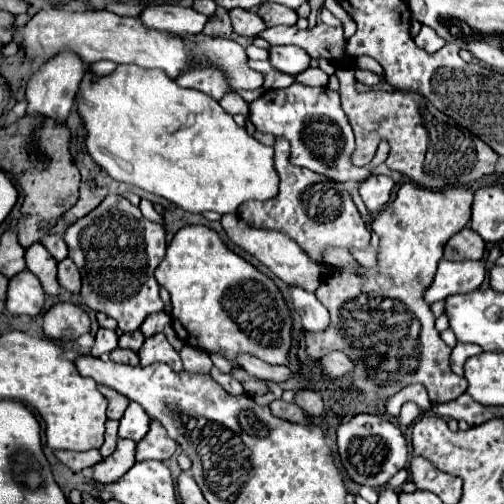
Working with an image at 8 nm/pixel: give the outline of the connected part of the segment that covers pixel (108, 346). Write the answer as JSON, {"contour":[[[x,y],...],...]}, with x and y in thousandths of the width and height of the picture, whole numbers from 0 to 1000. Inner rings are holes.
{"contour":[[[196,651],[192,667],[188,667],[188,687],[181,690],[181,702],[185,706],[196,706],[204,698],[220,698],[232,690],[232,663],[224,655],[208,655],[208,651]]]}

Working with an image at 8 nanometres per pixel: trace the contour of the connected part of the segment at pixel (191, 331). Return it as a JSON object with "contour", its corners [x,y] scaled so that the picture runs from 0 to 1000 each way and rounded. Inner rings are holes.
{"contour":[[[363,448],[339,476],[323,520],[308,536],[315,567],[339,583],[343,651],[363,683],[399,687],[411,698],[438,698],[454,714],[470,702],[502,702],[534,722],[565,722],[577,687],[577,623],[546,560],[506,528],[458,500],[427,456],[411,448]]]}

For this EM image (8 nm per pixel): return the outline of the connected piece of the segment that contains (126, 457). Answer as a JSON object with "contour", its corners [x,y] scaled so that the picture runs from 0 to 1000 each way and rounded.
{"contour":[[[236,873],[232,893],[185,925],[185,948],[200,960],[236,952],[268,921],[268,877]]]}

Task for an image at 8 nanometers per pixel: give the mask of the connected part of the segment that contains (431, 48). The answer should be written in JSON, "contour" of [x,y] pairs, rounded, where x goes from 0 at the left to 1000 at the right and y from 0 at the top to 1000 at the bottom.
{"contour":[[[835,52],[831,71],[823,75],[823,87],[847,103],[867,103],[871,95],[879,95],[887,83],[879,75],[871,75],[851,52]]]}

